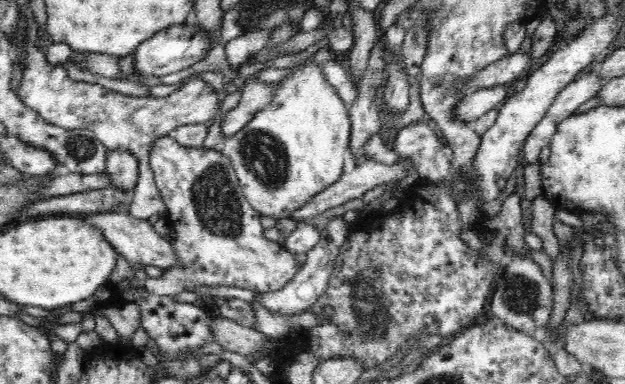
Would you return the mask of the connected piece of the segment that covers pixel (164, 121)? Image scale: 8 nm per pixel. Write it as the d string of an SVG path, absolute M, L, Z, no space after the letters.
M28 44L25 50L27 64L17 93L22 103L38 112L40 118L50 125L67 130L91 129L107 150L123 148L134 154L139 162L139 179L130 201L132 216L146 221L158 217L158 224L153 226L154 230L162 237L171 239L174 230L171 230L168 224L167 208L149 165L151 148L156 139L163 135L174 134L180 125L188 123L208 125L222 105L222 101L218 100L216 89L197 77L188 80L168 97L126 96L99 84L73 81L62 65L50 64L46 60L46 53L40 52L38 47Z

